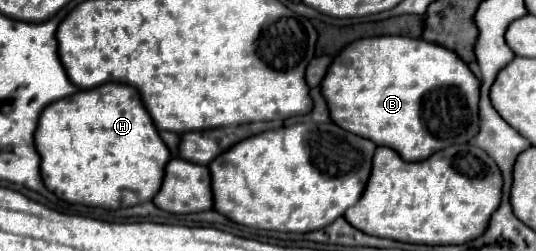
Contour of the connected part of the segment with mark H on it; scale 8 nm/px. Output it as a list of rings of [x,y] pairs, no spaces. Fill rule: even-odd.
[[[104,83],[44,107],[38,119],[38,129],[34,133],[34,145],[42,159],[40,175],[46,189],[68,203],[102,209],[122,209],[152,201],[160,189],[164,163],[170,159],[170,151],[158,135],[148,111],[144,109],[140,93],[124,83]]]

